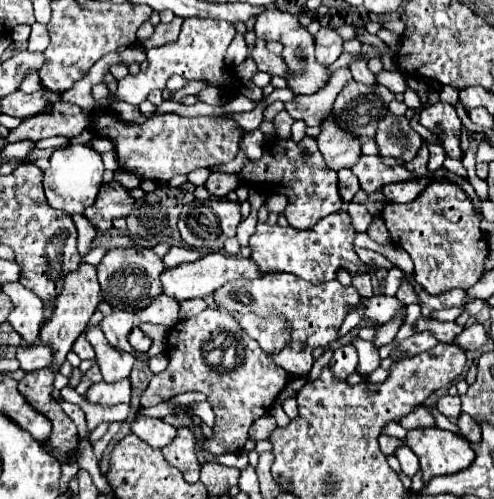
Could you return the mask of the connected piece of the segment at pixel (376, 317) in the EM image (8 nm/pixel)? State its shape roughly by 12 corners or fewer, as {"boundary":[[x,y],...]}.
{"boundary":[[387,295],[361,297],[349,313],[363,307],[363,317],[381,327],[401,317],[405,303]]}

